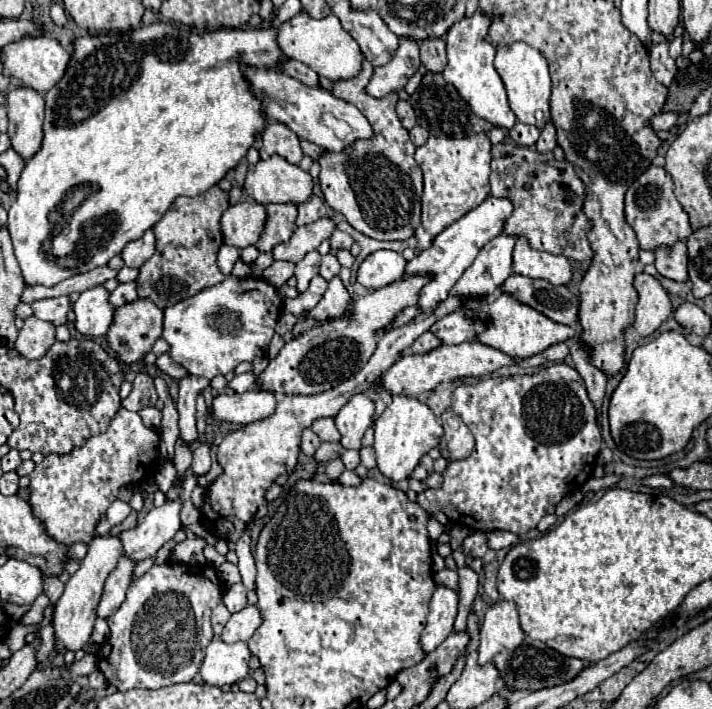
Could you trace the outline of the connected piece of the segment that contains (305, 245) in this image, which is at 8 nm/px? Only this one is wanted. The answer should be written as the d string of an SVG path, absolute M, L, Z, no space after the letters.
M321 218L313 224L307 226L299 226L291 240L277 244L271 252L273 260L285 260L285 262L293 262L297 264L299 260L303 260L305 254L309 254L311 250L315 250L325 238L331 236L331 232L335 230L335 224L331 218Z

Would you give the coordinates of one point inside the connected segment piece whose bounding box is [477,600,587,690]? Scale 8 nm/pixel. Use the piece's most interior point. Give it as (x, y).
(524, 663)

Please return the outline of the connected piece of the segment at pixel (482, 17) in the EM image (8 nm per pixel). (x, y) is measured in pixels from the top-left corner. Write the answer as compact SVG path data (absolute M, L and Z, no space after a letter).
M477 10L473 16L461 18L459 22L455 22L449 28L449 32L445 36L449 62L447 62L445 70L443 70L443 78L451 86L457 88L457 92L461 94L461 98L465 98L465 102L471 106L471 110L477 116L485 118L487 122L491 122L495 126L513 128L513 124L517 122L517 118L515 118L515 114L509 108L505 84L501 80L501 76L497 74L495 64L493 64L497 48L485 40L487 30L493 24L493 20L495 20L493 14L483 14L481 10Z

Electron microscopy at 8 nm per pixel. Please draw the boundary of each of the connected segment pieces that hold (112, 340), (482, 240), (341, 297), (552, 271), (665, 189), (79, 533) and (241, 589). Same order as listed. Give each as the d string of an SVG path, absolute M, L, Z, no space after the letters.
M139 298L117 308L115 322L107 332L107 342L119 360L129 366L139 362L153 348L161 330L163 310L149 302L149 298Z
M489 196L483 200L483 204L479 204L477 208L473 208L471 212L467 212L463 218L459 218L457 222L453 222L449 228L445 228L435 240L433 246L423 250L421 254L417 254L411 262L407 262L407 270L405 276L413 276L413 274L431 274L433 280L429 284L423 286L421 294L419 294L419 302L417 306L405 308L397 320L393 322L393 326L401 326L405 322L409 322L415 314L419 312L427 312L433 310L441 300L447 298L447 292L453 288L453 284L461 278L461 274L465 272L465 268L469 268L475 260L475 256L479 254L479 250L493 240L497 234L503 232L505 222L509 220L509 214L513 214L513 202L509 198L495 198Z
M335 276L329 282L327 292L323 294L323 298L319 300L319 304L309 312L313 318L317 318L319 322L327 320L327 318L335 318L335 316L343 316L347 312L347 306L351 302L351 296L345 288L345 284L341 282L339 276Z
M517 238L515 248L513 248L513 272L521 274L521 276L529 276L529 278L543 278L547 282L551 282L553 286L567 286L573 278L573 270L571 270L571 262L565 256L555 256L549 252L537 252L529 246L527 238Z
M649 166L627 190L625 194L625 218L635 230L639 246L645 250L655 250L659 246L671 246L677 240L691 236L689 218L673 194L673 180L659 166Z
M121 408L115 414L115 418L109 422L107 430L99 436L89 438L83 448L77 448L67 456L49 454L49 456L45 456L45 460L41 464L35 466L35 470L29 476L31 478L29 504L33 508L33 514L43 522L45 532L51 538L55 538L57 542L61 542L61 544L89 542L93 536L93 528L99 522L101 514L111 506L113 500L117 500L119 488L147 480L155 472L157 460L159 460L159 432L147 428L141 422L139 414L133 414L125 408Z
M239 582L239 584L233 584L233 586L227 586L225 592L223 592L223 604L227 606L229 612L239 612L247 606L247 598L245 598L247 590L245 586Z

